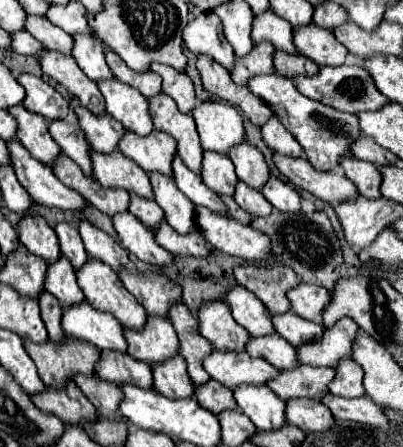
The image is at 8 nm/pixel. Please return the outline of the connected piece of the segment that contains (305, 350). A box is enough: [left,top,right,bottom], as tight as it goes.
[298,317,358,367]

